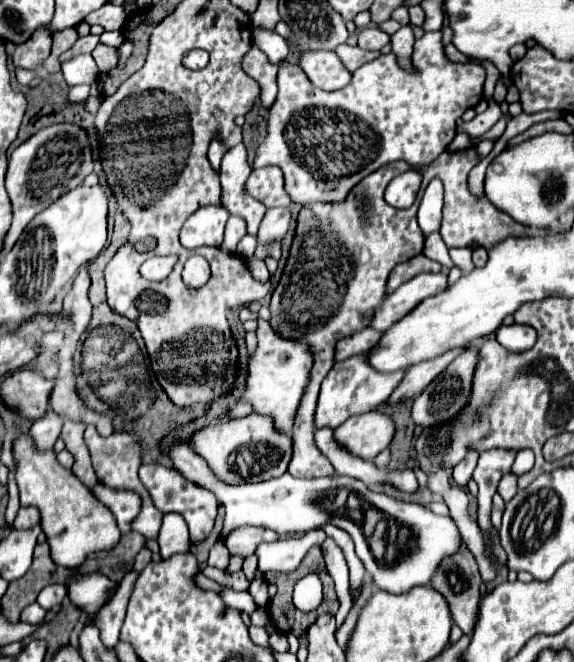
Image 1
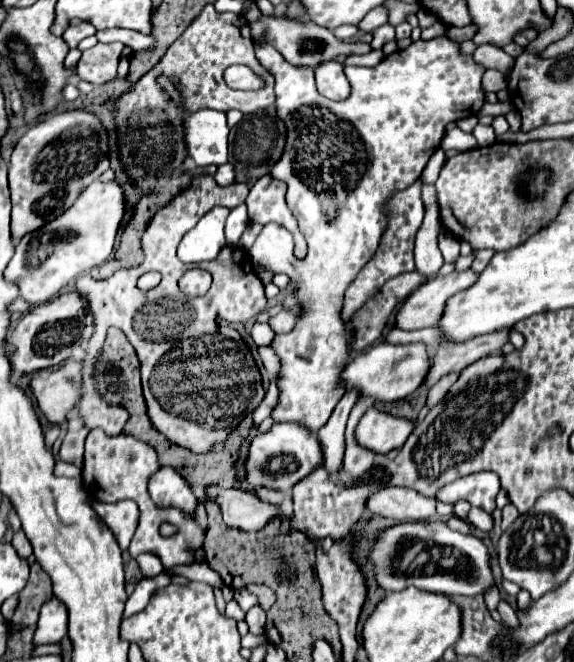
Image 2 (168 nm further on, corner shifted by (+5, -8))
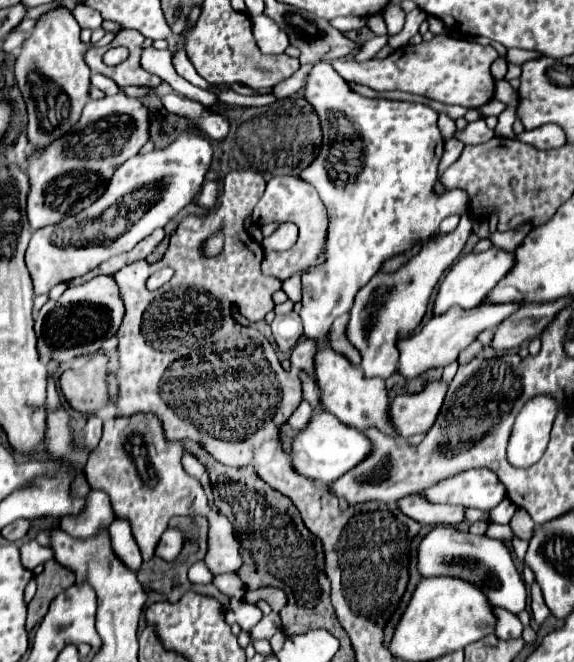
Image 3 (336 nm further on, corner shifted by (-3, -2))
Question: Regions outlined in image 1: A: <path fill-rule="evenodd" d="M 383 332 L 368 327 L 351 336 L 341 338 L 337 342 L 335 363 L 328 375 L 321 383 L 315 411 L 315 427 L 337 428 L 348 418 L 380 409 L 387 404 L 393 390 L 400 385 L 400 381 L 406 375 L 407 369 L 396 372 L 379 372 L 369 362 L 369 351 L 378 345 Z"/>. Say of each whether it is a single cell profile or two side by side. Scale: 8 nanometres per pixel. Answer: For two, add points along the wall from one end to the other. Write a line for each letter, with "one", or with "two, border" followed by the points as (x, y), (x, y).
A: two, border (368, 353), (356, 353), (343, 360), (335, 361)

